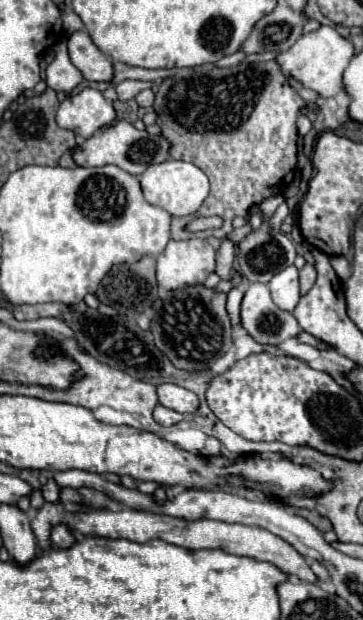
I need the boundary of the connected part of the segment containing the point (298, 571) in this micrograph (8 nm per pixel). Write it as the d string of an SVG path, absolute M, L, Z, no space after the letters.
M91 509L85 513L71 515L67 519L67 527L71 531L79 531L87 537L111 537L111 539L129 539L137 543L145 543L151 539L163 539L167 543L185 547L185 549L223 549L233 555L247 555L257 561L269 561L277 565L283 573L291 577L299 577L309 583L317 583L313 571L309 569L305 557L301 557L289 543L285 543L281 537L269 533L261 527L247 527L237 523L223 523L223 521L211 521L211 519L199 519L199 521L185 521L175 517L165 517L161 513L151 511L137 511L137 509L123 509L123 511L105 511L105 509Z

